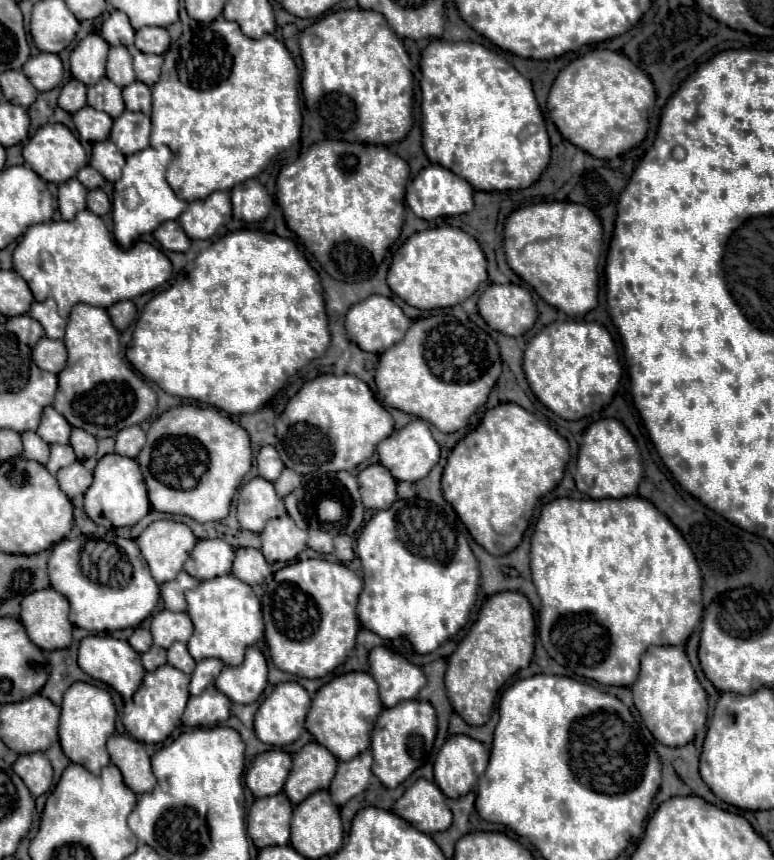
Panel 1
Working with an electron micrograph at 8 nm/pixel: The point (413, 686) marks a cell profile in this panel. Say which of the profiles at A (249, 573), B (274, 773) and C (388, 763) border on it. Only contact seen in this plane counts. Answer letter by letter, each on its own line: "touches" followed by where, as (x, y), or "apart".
A: apart
B: apart
C: touches (401, 702)

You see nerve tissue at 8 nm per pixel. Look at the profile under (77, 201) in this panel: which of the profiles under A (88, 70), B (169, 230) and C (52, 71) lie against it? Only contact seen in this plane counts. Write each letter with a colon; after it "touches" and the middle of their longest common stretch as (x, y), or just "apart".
A: apart
B: apart
C: apart

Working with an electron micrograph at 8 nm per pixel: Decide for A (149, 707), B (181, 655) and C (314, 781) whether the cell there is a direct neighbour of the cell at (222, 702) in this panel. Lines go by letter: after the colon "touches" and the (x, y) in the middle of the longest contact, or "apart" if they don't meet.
A: touches (184, 709)
B: apart
C: apart

